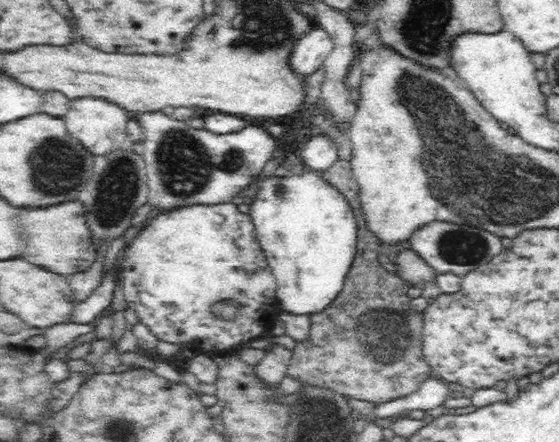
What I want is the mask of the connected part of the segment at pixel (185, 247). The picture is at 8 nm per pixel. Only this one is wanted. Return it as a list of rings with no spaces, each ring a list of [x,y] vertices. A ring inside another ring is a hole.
[[[237,200],[168,209],[148,220],[129,244],[121,271],[125,300],[159,341],[178,345],[186,343],[214,358],[221,352],[263,337],[262,332],[268,332],[268,328],[250,328],[248,322],[262,322],[264,308],[270,318],[277,313],[276,306],[272,304],[272,296],[277,292],[277,280],[258,242],[253,222],[247,214],[240,213],[236,204]],[[222,298],[239,302],[238,320],[223,322],[215,318],[213,306]]]

